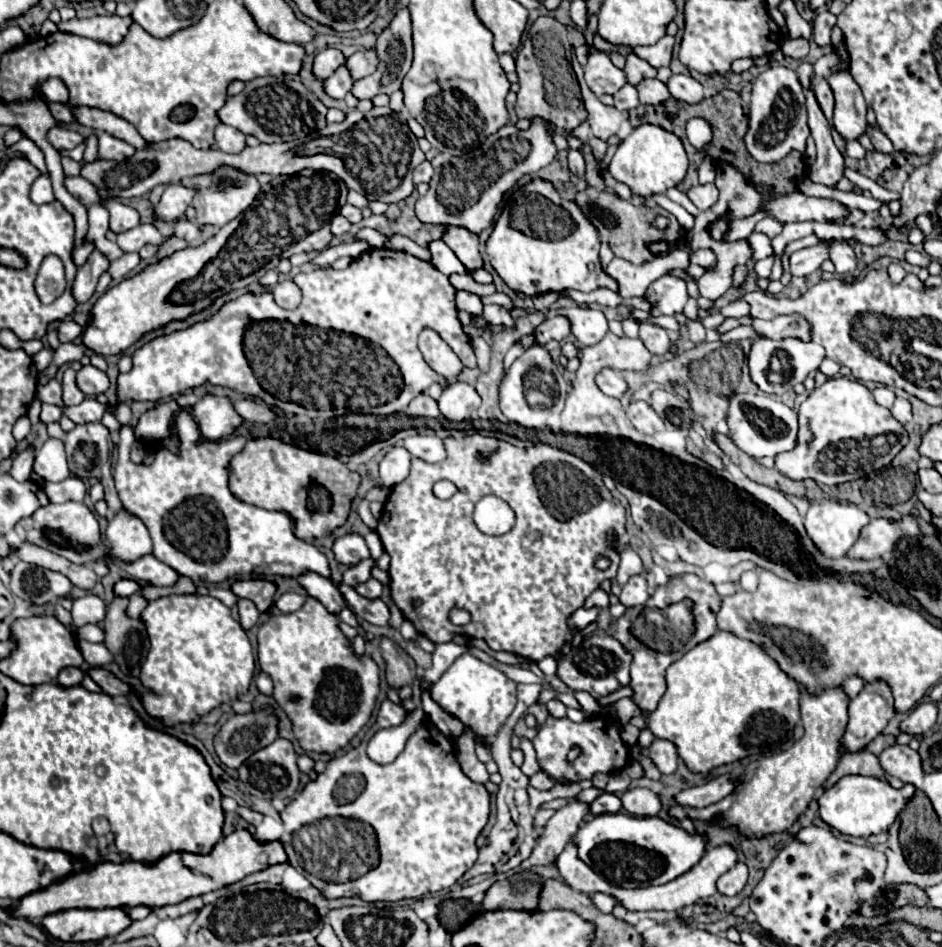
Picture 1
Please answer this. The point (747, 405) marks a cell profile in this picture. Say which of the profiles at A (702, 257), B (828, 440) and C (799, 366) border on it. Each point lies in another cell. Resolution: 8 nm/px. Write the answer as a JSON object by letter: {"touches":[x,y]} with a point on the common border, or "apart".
{"A":"apart","B":{"touches":[795,436]},"C":{"touches":[772,395]}}

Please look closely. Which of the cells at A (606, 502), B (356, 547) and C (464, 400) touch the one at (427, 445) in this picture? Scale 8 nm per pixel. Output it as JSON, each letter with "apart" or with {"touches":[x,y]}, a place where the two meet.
{"A":{"touches":[432,462]},"B":"apart","C":"apart"}

